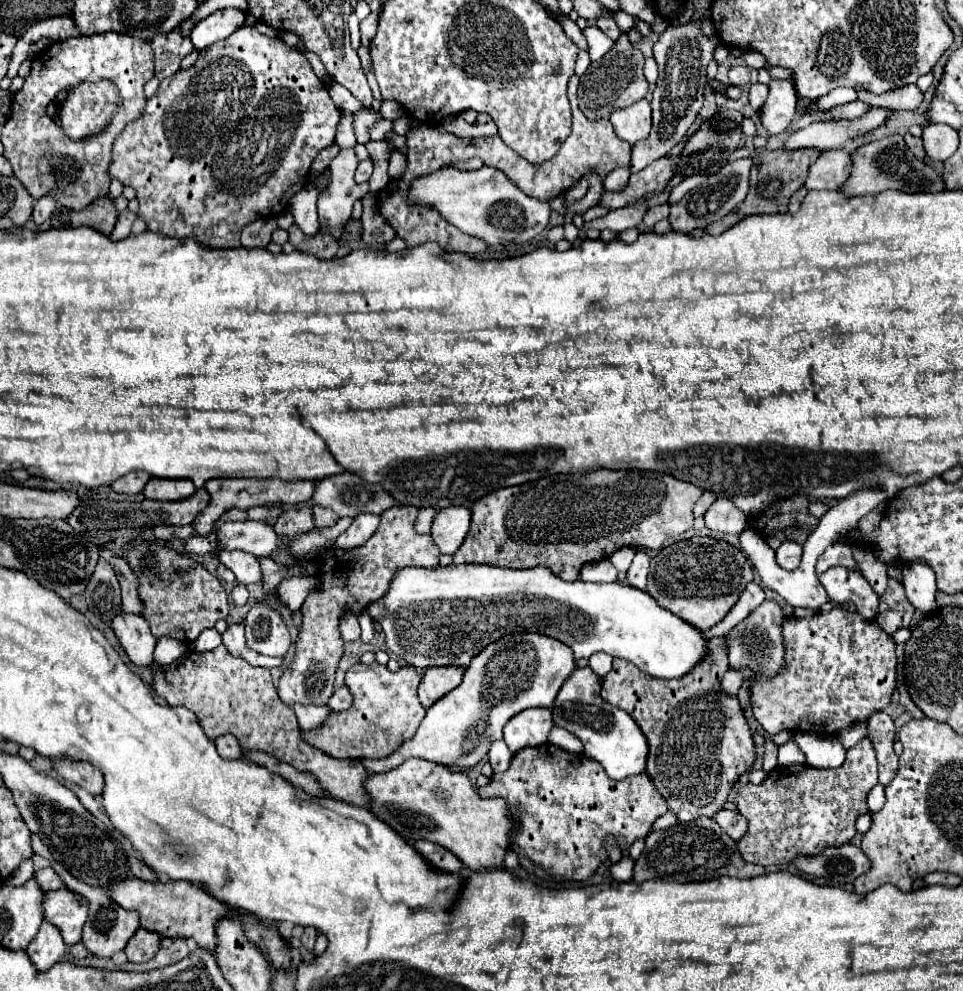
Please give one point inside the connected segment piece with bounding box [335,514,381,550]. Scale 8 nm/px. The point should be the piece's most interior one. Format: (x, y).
(364, 526)

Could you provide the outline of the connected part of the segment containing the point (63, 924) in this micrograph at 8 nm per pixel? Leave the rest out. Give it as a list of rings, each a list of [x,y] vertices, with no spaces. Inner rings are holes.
[[[67,888],[45,894],[45,918],[51,920],[63,934],[67,946],[81,942],[83,926],[89,916],[89,904],[81,894]]]

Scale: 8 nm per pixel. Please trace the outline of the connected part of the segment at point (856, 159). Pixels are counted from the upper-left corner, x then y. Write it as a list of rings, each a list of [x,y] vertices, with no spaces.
[[[899,134],[885,136],[883,140],[869,142],[861,148],[857,148],[851,154],[851,174],[841,186],[839,194],[851,198],[851,196],[865,196],[865,194],[877,194],[883,190],[903,190],[903,192],[939,192],[945,190],[941,176],[921,160],[915,160],[907,144]]]

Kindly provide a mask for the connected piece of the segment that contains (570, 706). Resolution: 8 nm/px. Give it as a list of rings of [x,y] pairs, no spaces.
[[[589,666],[577,668],[565,680],[565,684],[561,686],[553,702],[553,708],[551,708],[553,724],[575,734],[585,746],[585,756],[599,762],[607,772],[607,776],[619,782],[631,774],[645,772],[647,742],[645,742],[645,736],[641,736],[641,730],[633,722],[633,718],[623,710],[603,702],[603,698],[599,696],[599,690],[601,690],[601,678],[591,668]]]

